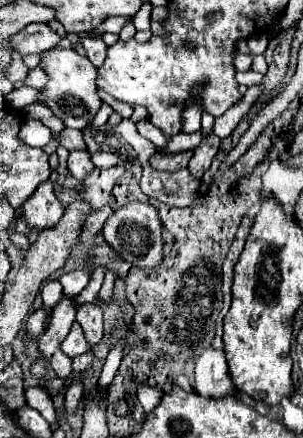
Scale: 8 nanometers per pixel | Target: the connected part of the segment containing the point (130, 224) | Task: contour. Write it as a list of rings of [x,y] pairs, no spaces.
[[[134,201],[134,203],[124,205],[122,209],[114,211],[104,225],[104,239],[118,253],[120,259],[124,259],[140,269],[154,269],[162,263],[162,249],[164,249],[162,221],[158,217],[158,209],[150,203]]]

